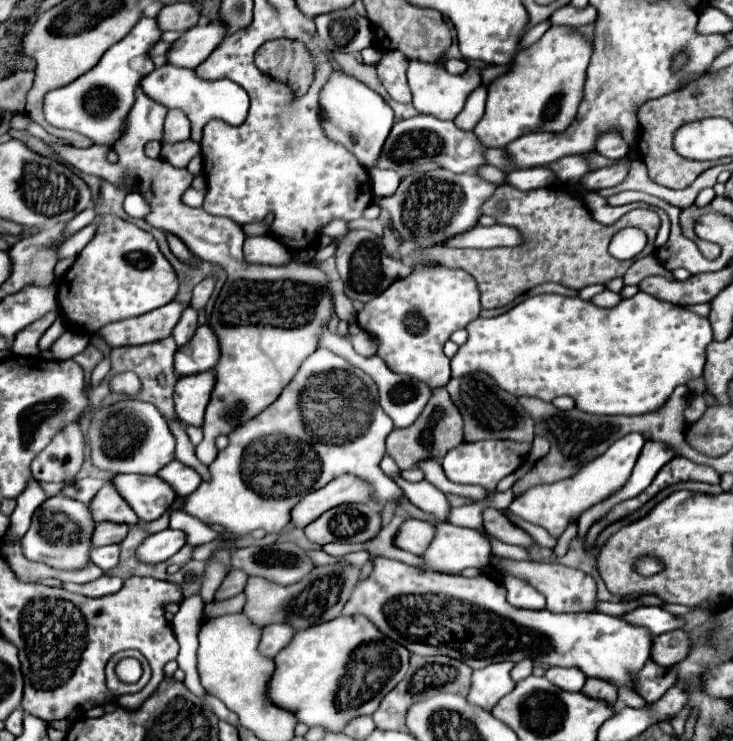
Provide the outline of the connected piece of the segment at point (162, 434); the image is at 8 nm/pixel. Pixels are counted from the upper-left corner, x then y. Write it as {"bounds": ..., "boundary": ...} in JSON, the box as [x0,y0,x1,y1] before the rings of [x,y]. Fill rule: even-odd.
{"bounds":[88,398,174,474],"boundary":[[[124,398],[114,406],[94,412],[88,440],[92,464],[114,474],[156,474],[174,460],[174,436],[164,416],[156,406],[132,398]]]}

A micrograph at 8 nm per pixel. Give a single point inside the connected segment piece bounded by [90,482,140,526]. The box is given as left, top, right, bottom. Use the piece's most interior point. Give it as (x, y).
(108, 505)

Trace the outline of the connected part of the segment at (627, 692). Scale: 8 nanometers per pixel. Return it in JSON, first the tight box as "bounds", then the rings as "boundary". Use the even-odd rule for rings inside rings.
{"bounds":[618,687,648,708],"boundary":[[[621,687],[619,689],[618,698],[632,708],[642,708],[648,704],[643,698],[640,698],[635,691],[627,687]]]}

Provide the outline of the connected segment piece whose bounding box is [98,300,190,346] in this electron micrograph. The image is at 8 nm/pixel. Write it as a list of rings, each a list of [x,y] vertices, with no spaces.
[[[170,302],[162,308],[156,308],[144,316],[120,320],[108,324],[108,328],[100,328],[100,336],[110,346],[140,346],[164,340],[172,334],[174,326],[178,324],[182,312],[190,304],[186,302]]]

